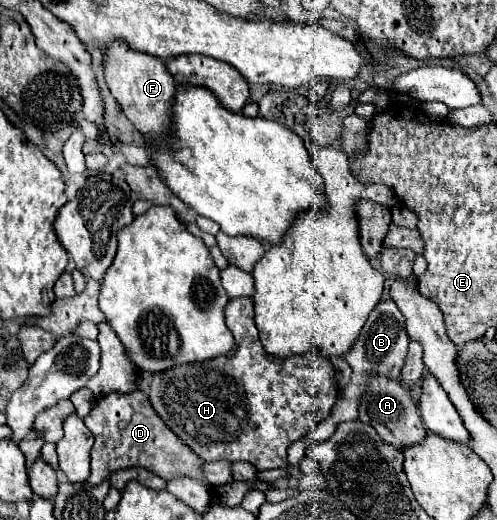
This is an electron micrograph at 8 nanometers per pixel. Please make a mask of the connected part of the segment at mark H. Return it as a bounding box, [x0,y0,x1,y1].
[148,298,338,470]

